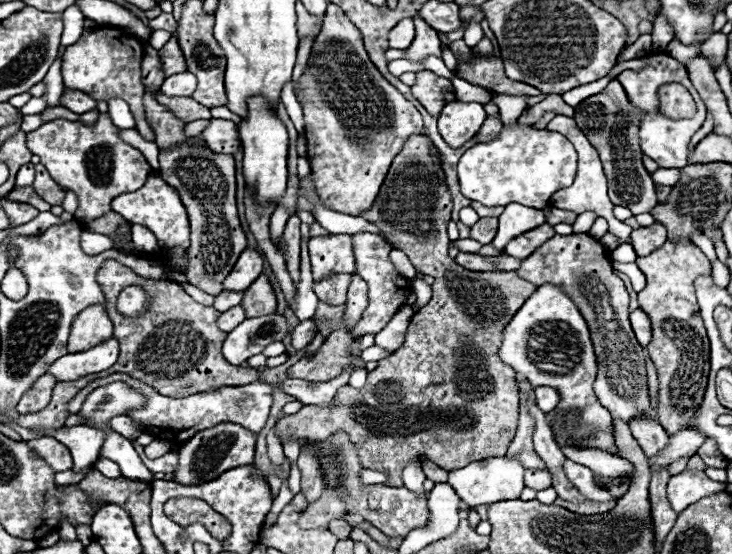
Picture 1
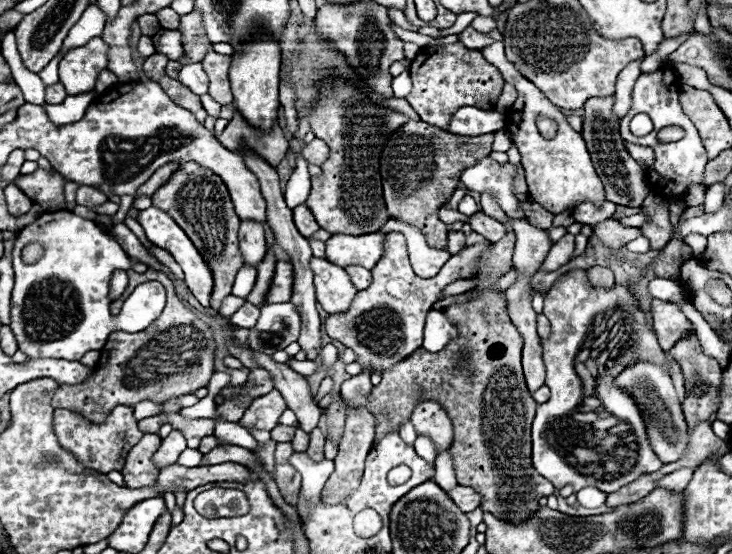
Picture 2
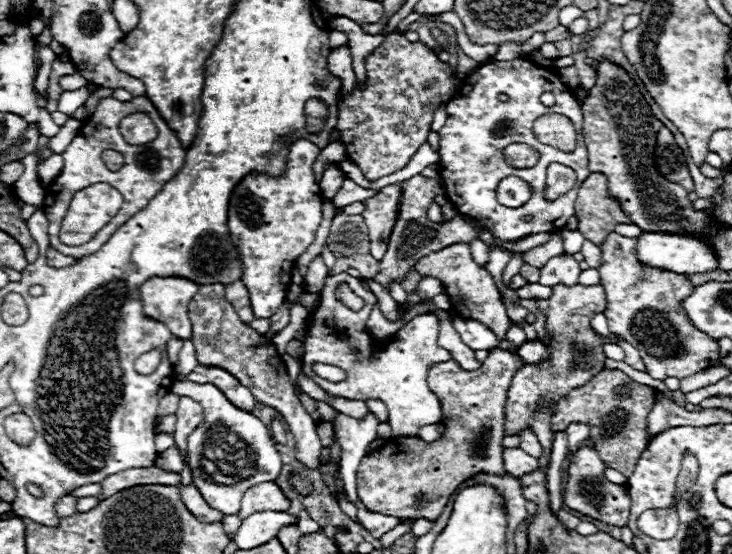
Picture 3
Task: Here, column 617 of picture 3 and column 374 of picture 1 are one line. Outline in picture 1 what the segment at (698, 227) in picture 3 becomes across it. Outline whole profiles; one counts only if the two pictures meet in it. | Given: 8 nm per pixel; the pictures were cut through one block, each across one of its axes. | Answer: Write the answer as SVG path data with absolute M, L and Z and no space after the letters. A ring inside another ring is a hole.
M328 4L300 88L308 98L304 134L316 192L326 208L358 216L374 204L386 172L408 136L422 132L422 116L370 62L360 30L336 4Z

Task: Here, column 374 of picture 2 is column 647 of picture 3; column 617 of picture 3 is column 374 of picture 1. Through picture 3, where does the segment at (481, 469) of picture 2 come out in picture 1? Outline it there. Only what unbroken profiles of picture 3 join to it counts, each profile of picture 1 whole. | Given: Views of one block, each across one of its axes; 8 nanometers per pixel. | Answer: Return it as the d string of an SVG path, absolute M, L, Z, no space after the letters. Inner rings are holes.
M422 134L412 136L404 144L402 152L394 158L372 208L360 216L376 224L382 238L392 248L404 250L420 274L434 276L432 300L412 316L402 348L380 360L376 370L368 372L368 380L362 390L344 386L336 396L336 406L302 406L296 414L280 418L274 426L280 442L292 436L298 440L326 440L336 430L344 430L358 448L362 466L370 470L386 470L390 474L390 486L402 486L402 470L412 460L430 460L450 472L476 460L506 454L518 428L520 406L514 378L516 372L498 358L500 334L510 322L512 312L516 312L516 308L528 300L536 286L520 278L516 272L470 272L458 266L448 256L446 226L450 222L450 210L450 192L446 186L438 184L436 166L428 156L428 140Z

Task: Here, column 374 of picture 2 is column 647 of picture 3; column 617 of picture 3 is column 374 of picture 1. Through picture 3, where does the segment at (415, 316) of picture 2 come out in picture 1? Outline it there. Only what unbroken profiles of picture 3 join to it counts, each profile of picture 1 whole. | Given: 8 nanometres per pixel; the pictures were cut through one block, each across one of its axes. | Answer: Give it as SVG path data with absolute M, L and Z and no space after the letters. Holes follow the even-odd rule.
M372 232L352 234L352 246L354 246L354 258L356 258L356 274L368 282L368 294L370 294L370 304L368 304L362 320L354 328L354 336L360 338L364 334L378 334L392 320L392 316L398 312L398 308L406 302L412 286L408 284L406 278L402 278L394 272L394 266L388 258L392 248L378 234L372 234Z

